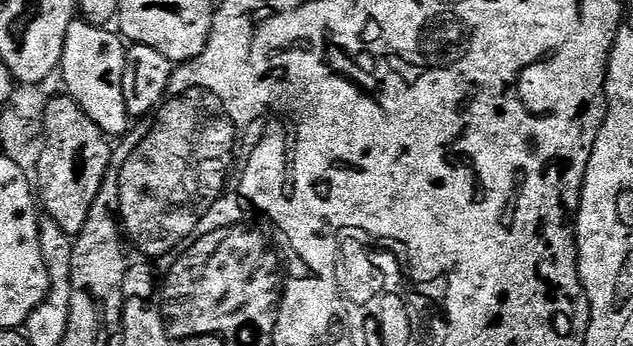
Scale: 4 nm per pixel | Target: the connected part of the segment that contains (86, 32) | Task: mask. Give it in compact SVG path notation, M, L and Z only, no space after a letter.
M83 20L72 22L66 32L66 44L62 48L62 60L58 70L62 75L62 86L67 97L79 104L82 112L86 112L86 116L100 131L109 136L123 136L130 129L126 96L122 96L126 42L119 33L111 34L110 31L111 29L95 26L92 22Z

